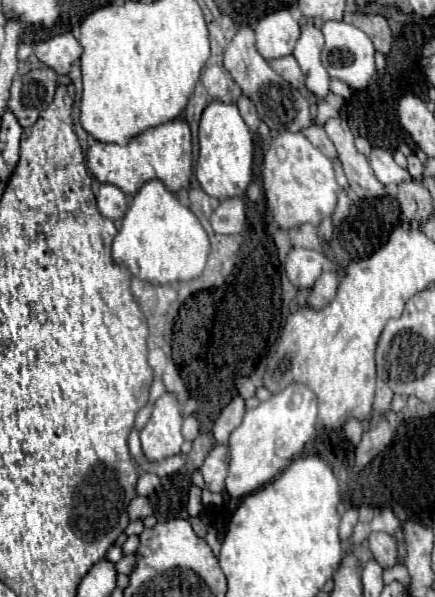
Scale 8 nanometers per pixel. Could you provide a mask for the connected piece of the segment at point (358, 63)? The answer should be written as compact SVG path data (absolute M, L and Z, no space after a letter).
M328 20L322 26L322 34L324 34L324 50L322 50L322 62L328 70L330 76L336 76L340 80L344 80L350 88L366 88L370 78L376 72L376 64L374 64L374 46L370 42L370 38L358 30L352 24L346 22L336 22L336 20Z

